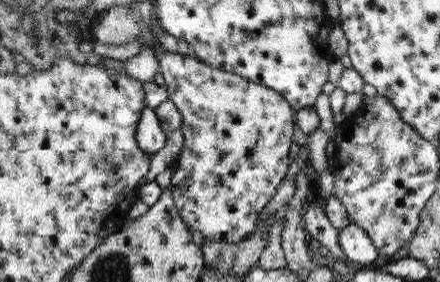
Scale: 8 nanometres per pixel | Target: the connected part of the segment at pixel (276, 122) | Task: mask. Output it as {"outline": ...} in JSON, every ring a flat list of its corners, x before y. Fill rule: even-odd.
{"outline":[[166,50,157,60,159,71,165,79,168,99,182,114,180,128,184,133,184,147,175,161,168,190,192,231,200,231,210,241,240,243,256,233,258,215,270,199,275,198,280,181,288,173,288,153,294,131,291,104,280,92,264,84,252,83,252,80,234,72,210,67,192,54]]}

